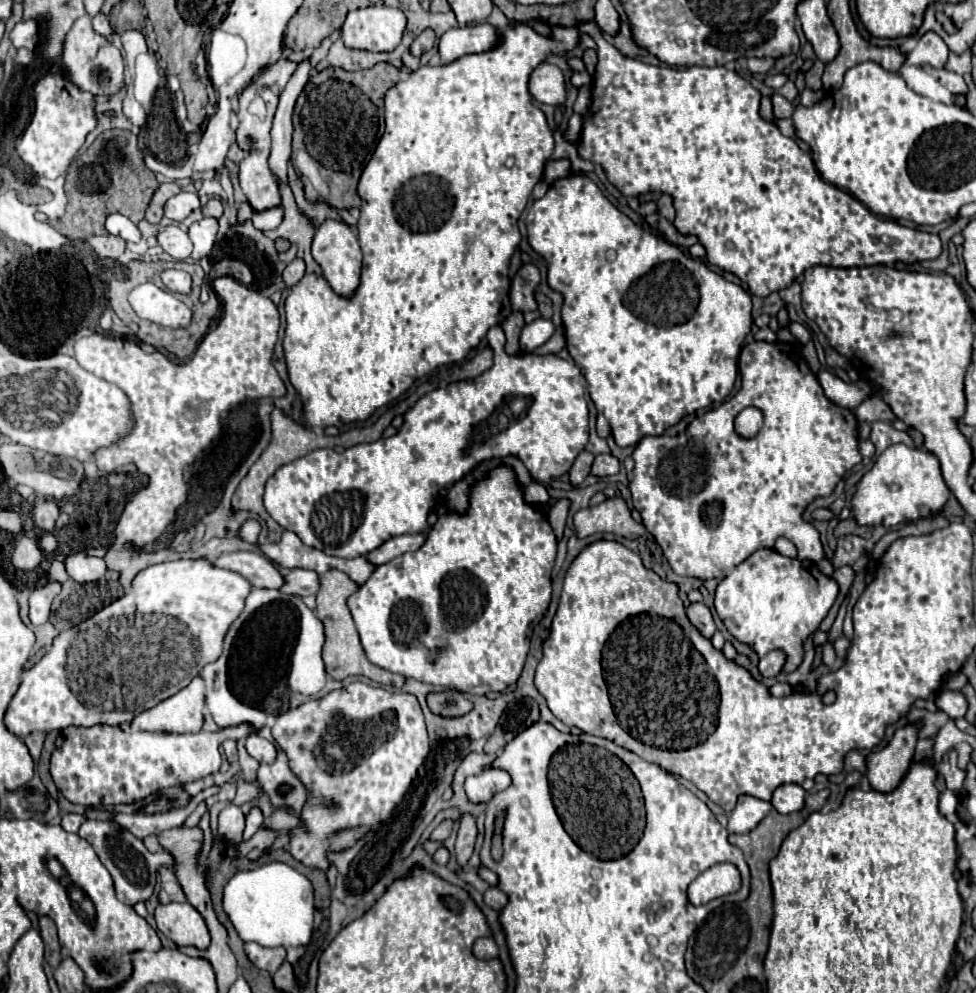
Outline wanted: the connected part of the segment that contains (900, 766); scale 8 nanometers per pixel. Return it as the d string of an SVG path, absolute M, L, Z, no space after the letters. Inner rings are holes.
M906 726L898 730L884 750L872 752L866 758L866 776L870 780L872 790L886 794L900 784L914 758L918 740L916 732L918 726Z

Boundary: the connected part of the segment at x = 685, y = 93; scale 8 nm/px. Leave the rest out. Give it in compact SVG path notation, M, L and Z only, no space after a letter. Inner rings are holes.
M595 21L585 22L578 26L581 34L593 36L593 30L598 28L598 64L596 64L596 74L592 80L592 104L588 112L584 114L584 124L578 140L578 154L580 158L600 164L608 176L608 180L624 194L624 196L640 196L644 192L664 192L672 196L674 208L676 208L676 220L674 226L680 234L692 234L698 236L700 244L706 248L706 258L712 266L718 266L720 270L732 272L738 276L744 284L748 284L750 292L758 298L766 298L772 292L778 292L782 288L788 288L800 274L804 274L806 268L812 268L816 264L824 266L838 266L838 268L854 268L854 266L894 266L896 262L904 264L914 264L920 260L934 260L940 256L942 246L938 234L928 234L920 230L912 230L906 226L900 226L898 222L874 216L862 202L858 202L854 196L850 196L846 190L840 190L818 174L810 154L800 150L800 146L792 140L786 138L774 122L768 122L760 116L760 98L762 94L742 76L738 76L734 70L728 70L724 66L714 66L714 68L704 68L704 66L690 66L690 68L664 68L664 66L652 66L644 64L640 60L624 56L620 50L616 50L612 44L608 44L602 36L602 31Z

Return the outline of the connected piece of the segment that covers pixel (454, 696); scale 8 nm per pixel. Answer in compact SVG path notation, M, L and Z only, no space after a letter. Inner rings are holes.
M444 690L442 694L430 694L428 704L432 712L442 714L442 716L464 716L472 710L472 702L466 700L456 690Z

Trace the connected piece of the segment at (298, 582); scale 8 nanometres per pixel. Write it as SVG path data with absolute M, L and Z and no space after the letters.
M292 570L280 588L284 594L294 594L294 596L310 596L318 592L318 574L312 570Z

